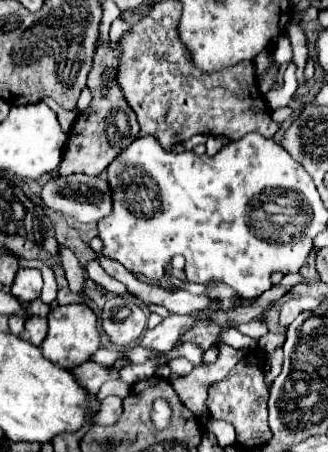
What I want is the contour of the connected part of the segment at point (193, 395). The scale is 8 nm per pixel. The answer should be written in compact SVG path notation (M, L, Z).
M221 345L219 359L211 365L199 365L189 375L177 377L169 375L172 379L171 385L183 404L197 417L197 415L208 414L206 399L208 396L209 383L223 379L235 363L241 359L241 351L233 349L229 345Z

